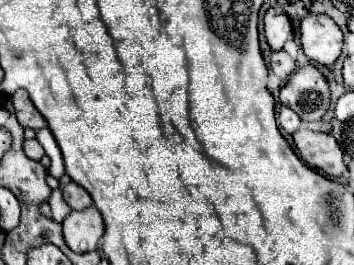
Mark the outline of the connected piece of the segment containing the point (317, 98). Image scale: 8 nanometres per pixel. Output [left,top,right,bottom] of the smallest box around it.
[279,66,331,124]

